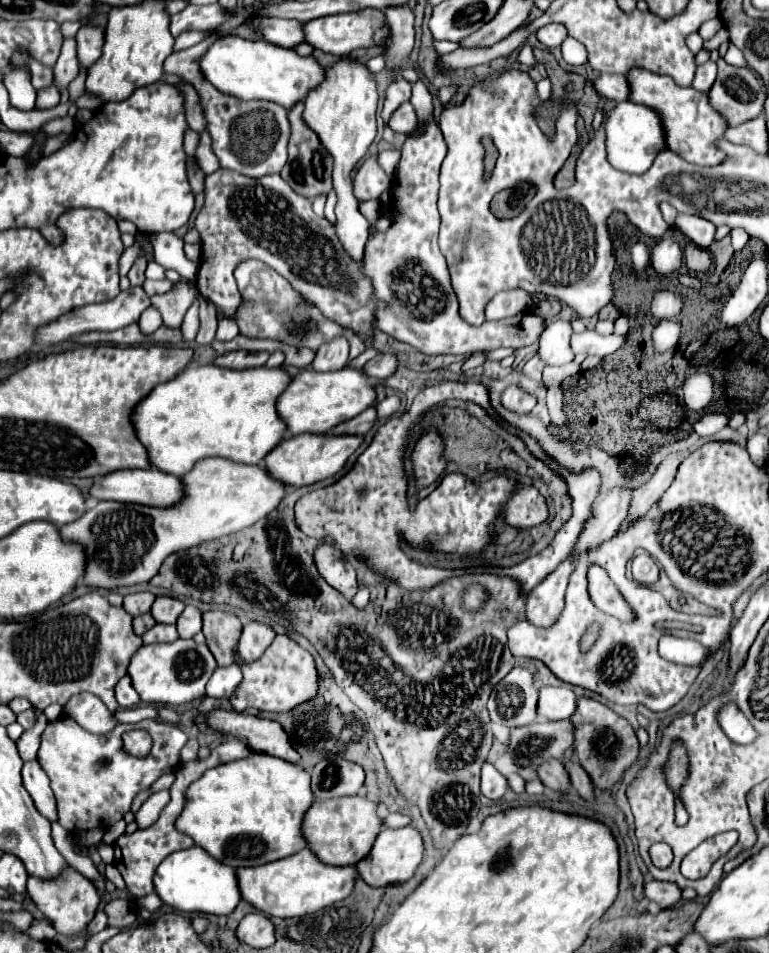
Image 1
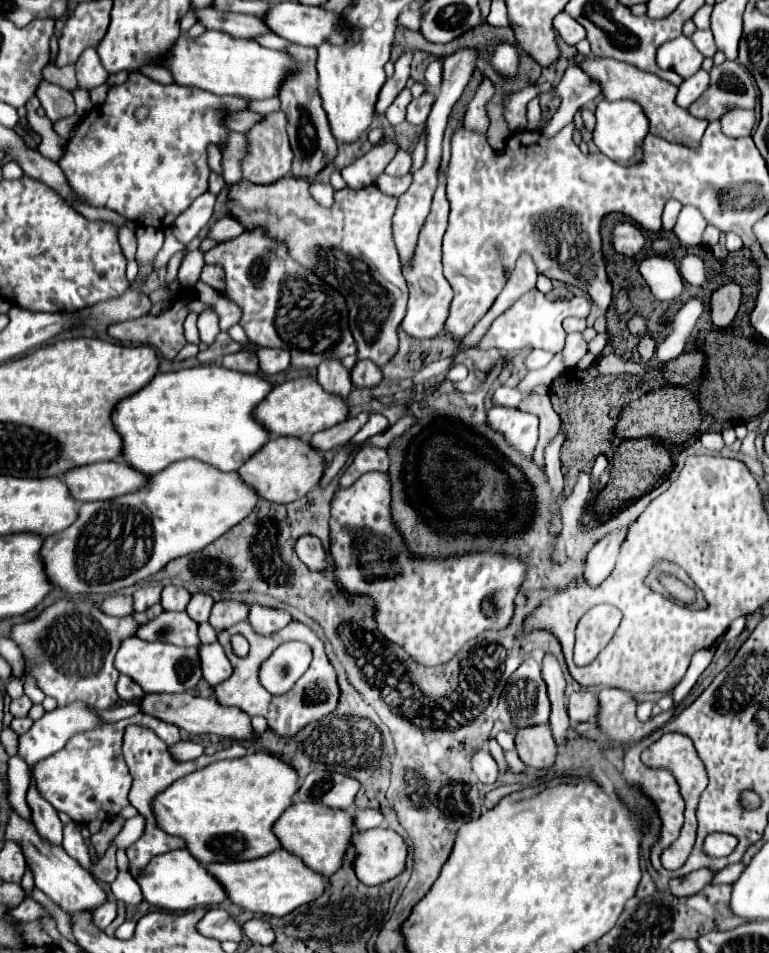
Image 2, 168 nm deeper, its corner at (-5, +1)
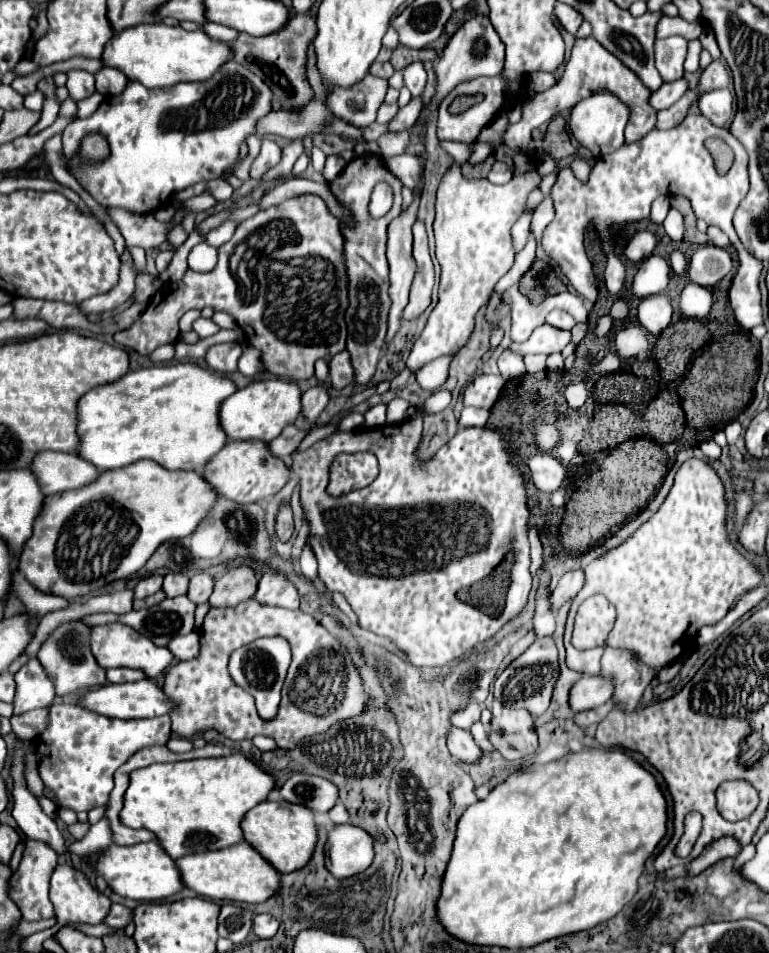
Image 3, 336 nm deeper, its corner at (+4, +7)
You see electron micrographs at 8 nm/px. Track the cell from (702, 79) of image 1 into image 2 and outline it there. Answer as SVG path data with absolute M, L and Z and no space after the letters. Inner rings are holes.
M699 70L695 76L691 76L689 80L683 80L679 84L679 92L677 92L675 102L681 108L687 108L689 104L693 104L705 92L707 84L709 84L709 74L705 70Z

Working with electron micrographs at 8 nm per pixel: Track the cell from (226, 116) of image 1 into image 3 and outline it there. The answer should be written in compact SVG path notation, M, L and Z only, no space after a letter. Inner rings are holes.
M264 138L262 140L262 150L260 154L256 156L256 160L252 162L252 168L250 168L250 178L262 178L272 166L276 166L282 158L282 148L270 140L270 138Z

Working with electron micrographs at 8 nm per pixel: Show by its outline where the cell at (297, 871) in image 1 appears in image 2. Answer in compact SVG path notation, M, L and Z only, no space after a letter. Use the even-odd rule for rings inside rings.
M275 850L257 860L245 860L237 864L207 864L205 868L209 870L209 874L213 874L215 880L219 880L233 904L267 916L287 916L297 906L309 904L311 900L319 898L329 886L327 878L305 868L305 864L297 860L297 856L285 850Z

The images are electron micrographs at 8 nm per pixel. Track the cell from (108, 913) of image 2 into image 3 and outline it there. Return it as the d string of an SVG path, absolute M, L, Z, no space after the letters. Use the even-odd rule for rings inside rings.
M112 904L108 918L104 918L104 924L108 924L110 928L124 928L130 920L132 920L132 910L128 910L120 904Z

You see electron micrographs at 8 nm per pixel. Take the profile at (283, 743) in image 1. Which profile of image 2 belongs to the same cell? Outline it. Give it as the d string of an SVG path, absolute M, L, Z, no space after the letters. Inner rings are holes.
M183 692L183 694L143 694L143 698L139 700L139 710L143 714L157 716L163 722L177 724L177 728L187 730L193 736L199 736L199 734L219 734L219 736L241 740L241 742L247 740L247 738L253 738L251 718L245 716L241 710L225 708L225 706L217 704L213 698L193 696L189 692Z

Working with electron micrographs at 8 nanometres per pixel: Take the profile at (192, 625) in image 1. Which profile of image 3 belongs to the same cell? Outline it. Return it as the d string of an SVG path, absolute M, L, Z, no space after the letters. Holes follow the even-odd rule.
M200 572L200 574L190 578L190 586L188 586L188 594L186 596L194 604L204 604L212 594L212 586L214 586L212 576L208 572Z

